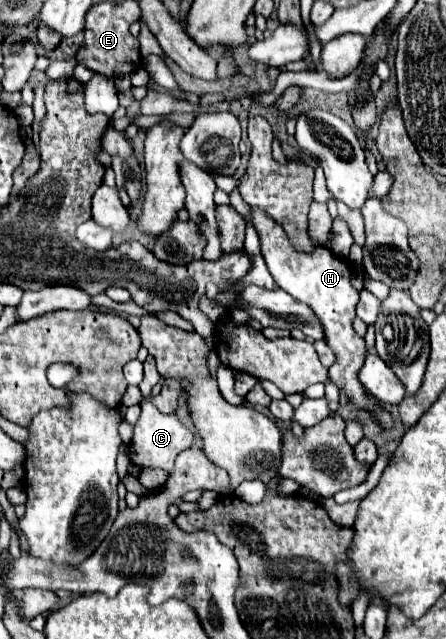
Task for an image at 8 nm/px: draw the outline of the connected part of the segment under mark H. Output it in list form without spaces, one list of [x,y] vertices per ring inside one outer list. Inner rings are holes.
[[[252,208],[250,216],[252,216],[252,224],[256,226],[258,236],[260,236],[262,256],[264,256],[266,266],[268,266],[270,274],[274,276],[278,288],[286,290],[298,302],[308,304],[322,324],[324,340],[336,356],[336,362],[330,366],[330,380],[340,390],[346,390],[348,402],[352,406],[366,410],[382,426],[382,430],[392,430],[394,416],[374,396],[370,396],[366,392],[366,388],[362,386],[362,382],[358,380],[358,372],[360,372],[368,352],[366,352],[364,338],[360,338],[352,328],[352,320],[356,318],[354,308],[358,304],[358,290],[352,286],[352,274],[354,274],[352,264],[334,256],[334,252],[328,250],[326,246],[318,246],[314,254],[298,254],[296,250],[290,250],[290,242],[286,242],[282,228],[278,228],[276,222],[270,222],[268,214],[262,214],[262,210]]]

